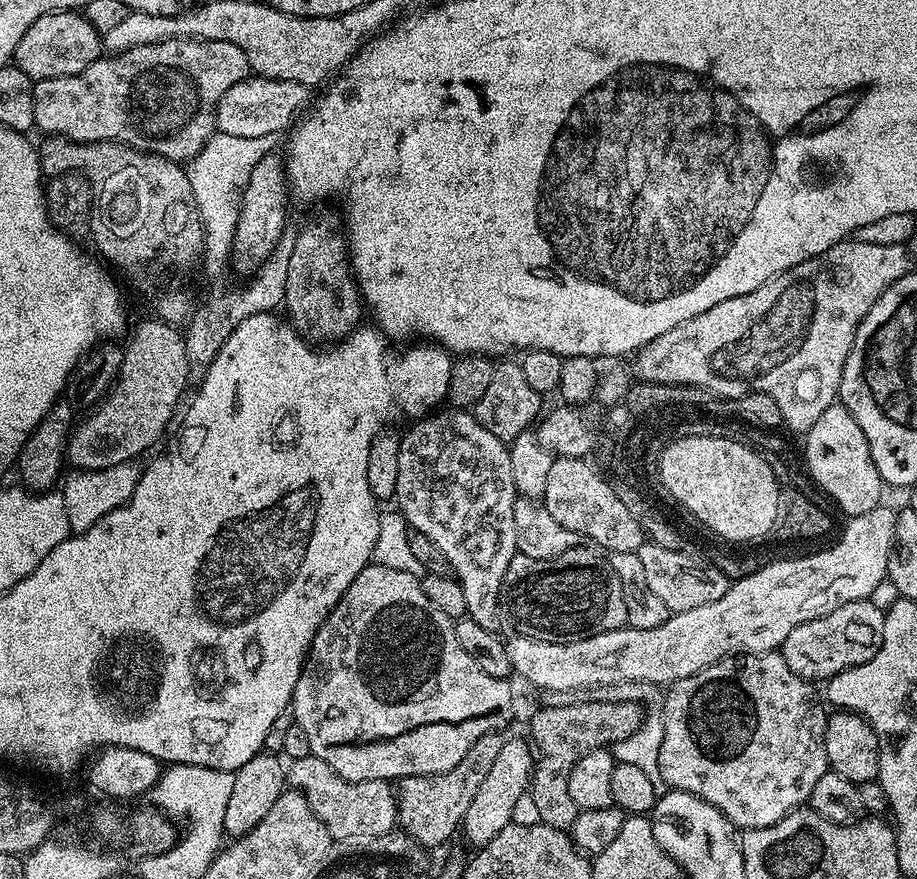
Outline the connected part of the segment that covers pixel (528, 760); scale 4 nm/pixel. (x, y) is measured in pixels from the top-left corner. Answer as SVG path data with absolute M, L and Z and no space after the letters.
M505 739L502 746L502 754L490 766L482 786L478 786L478 794L474 794L474 802L470 802L470 810L466 810L462 825L462 836L469 840L473 846L479 846L490 842L498 830L502 830L507 824L512 823L514 806L518 798L522 798L532 783L532 770L534 767L534 752L528 749L529 741Z

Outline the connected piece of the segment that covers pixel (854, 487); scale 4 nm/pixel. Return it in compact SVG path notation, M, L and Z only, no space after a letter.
M839 402L822 410L822 418L810 426L803 440L804 460L808 463L808 472L813 482L845 512L845 517L866 514L881 507L882 481L870 458L866 434L862 434L862 426L854 422L854 414L850 414L850 410L846 410Z

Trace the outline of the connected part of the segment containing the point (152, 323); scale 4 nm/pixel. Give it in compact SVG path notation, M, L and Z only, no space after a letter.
M159 318L144 320L132 332L128 348L123 349L124 361L120 367L114 390L91 409L84 424L77 423L68 438L66 460L73 469L98 470L118 466L127 460L135 461L152 444L152 436L160 436L168 428L172 415L181 407L180 395L184 392L184 379L190 375L188 355L184 345L185 333L175 324L166 324Z

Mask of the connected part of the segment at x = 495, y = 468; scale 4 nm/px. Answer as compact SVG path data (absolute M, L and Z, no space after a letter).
M446 408L435 411L425 417L417 419L415 424L406 434L402 436L399 446L398 456L398 477L395 487L395 501L397 509L403 514L409 527L422 534L426 534L430 538L441 557L446 558L447 562L452 566L451 571L462 586L463 594L465 595L467 604L467 617L478 623L478 626L483 626L491 632L499 631L504 624L504 615L501 610L500 592L502 578L505 577L506 569L510 566L517 553L517 531L514 523L514 502L518 499L516 491L516 483L514 482L514 472L511 469L511 461L509 454L509 445L498 438L496 434L491 434L478 420L473 413L463 409Z

